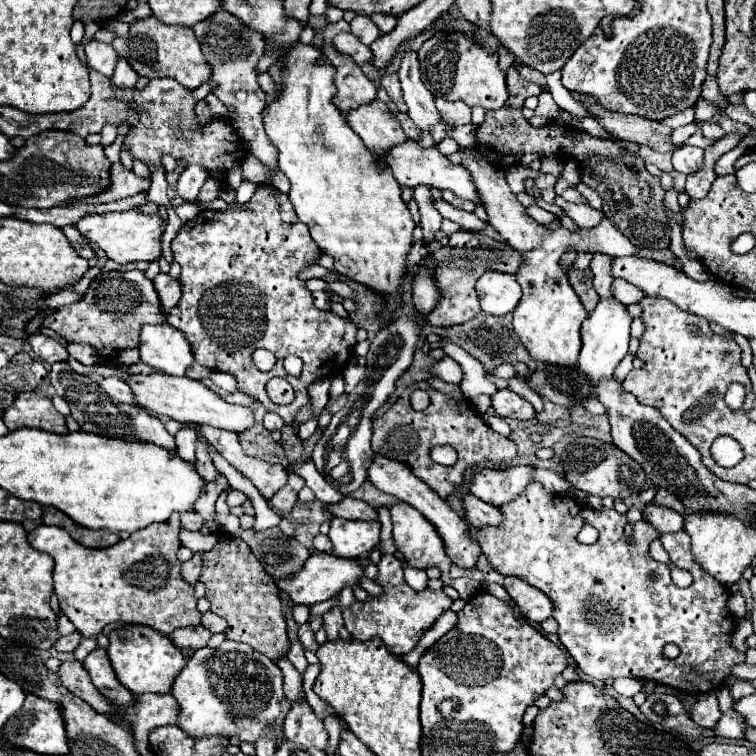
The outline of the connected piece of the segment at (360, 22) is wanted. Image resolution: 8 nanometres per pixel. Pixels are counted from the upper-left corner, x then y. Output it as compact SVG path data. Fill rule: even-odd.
M361 14L351 20L351 32L367 46L371 46L381 36L379 28L371 22L371 18L369 16L361 16Z

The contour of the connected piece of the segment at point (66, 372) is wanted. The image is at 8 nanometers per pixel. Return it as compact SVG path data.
M67 362L53 364L49 378L51 378L51 384L57 390L57 394L69 402L71 416L79 422L81 430L103 434L103 436L113 436L113 438L119 436L121 440L141 440L141 442L157 444L169 452L177 450L175 438L165 430L163 422L157 416L151 416L149 412L145 412L143 408L139 408L135 404L113 404L109 400L109 396L103 394L103 390L99 388L97 382L91 382L83 374L75 374Z

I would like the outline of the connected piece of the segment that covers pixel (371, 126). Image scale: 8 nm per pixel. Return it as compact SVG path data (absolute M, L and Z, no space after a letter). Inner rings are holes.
M373 100L369 106L357 106L353 112L343 116L365 146L379 156L385 156L395 144L407 140L399 120L381 100Z

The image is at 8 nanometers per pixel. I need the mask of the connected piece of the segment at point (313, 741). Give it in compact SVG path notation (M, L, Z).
M299 698L297 702L291 704L291 710L283 722L283 732L287 740L303 748L317 746L325 750L327 738L329 738L323 720L315 716L313 708L307 704L305 698Z

